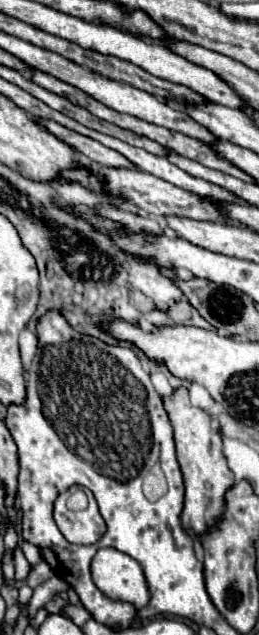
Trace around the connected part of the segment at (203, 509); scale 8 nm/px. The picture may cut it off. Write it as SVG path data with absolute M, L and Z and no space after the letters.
M175 388L169 398L163 398L163 406L171 420L177 444L177 460L185 480L185 504L181 512L183 526L193 528L195 536L203 534L211 522L215 522L223 514L223 494L227 486L233 486L233 474L227 466L227 458L223 454L223 440L221 432L211 426L213 418L203 408L193 406L189 402L187 388Z

